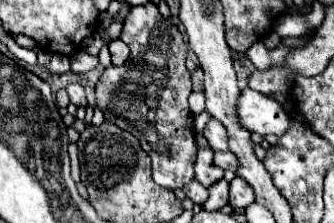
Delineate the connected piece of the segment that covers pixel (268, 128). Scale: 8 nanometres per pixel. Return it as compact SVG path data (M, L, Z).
M245 88L241 92L237 102L237 114L239 114L239 122L249 132L257 132L261 136L267 134L283 136L291 126L287 112L275 98L255 92L251 88Z

